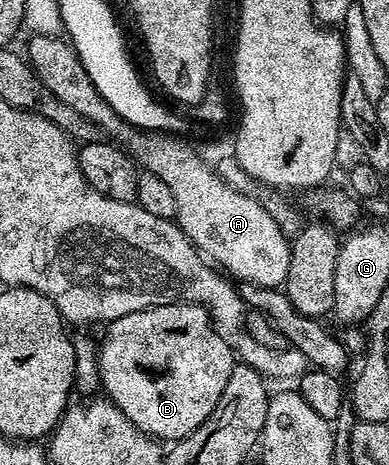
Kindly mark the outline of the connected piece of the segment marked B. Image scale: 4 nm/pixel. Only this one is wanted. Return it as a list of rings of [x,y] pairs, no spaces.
[[[192,302],[165,304],[164,306],[154,306],[141,312],[129,312],[129,316],[121,316],[117,320],[110,322],[106,330],[107,335],[104,336],[103,343],[98,343],[97,346],[99,384],[102,393],[105,392],[111,397],[110,405],[114,409],[121,411],[142,434],[146,434],[149,438],[162,440],[167,444],[178,442],[179,439],[189,436],[197,428],[201,428],[201,424],[205,424],[205,420],[215,411],[217,404],[223,399],[225,384],[229,384],[229,376],[233,372],[235,365],[237,365],[235,353],[231,351],[229,344],[225,344],[225,340],[221,340],[216,324],[213,321],[212,311],[205,306],[198,306]]]

